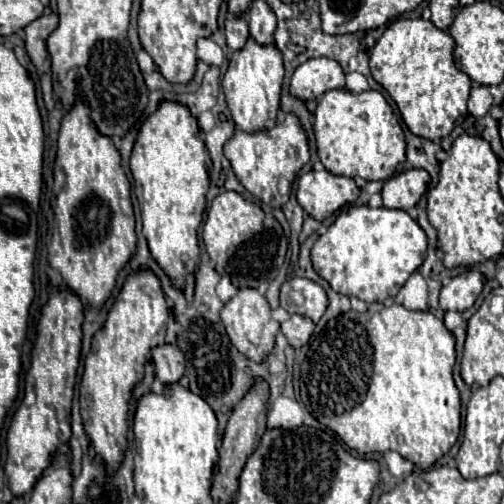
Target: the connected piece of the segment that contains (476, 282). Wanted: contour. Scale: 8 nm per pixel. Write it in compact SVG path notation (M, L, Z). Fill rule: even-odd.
M471 268L471 270L465 270L461 272L459 276L455 276L449 284L443 286L441 290L441 308L447 312L447 310L467 310L475 304L477 296L481 294L483 290L483 284L485 284L485 278L479 270Z

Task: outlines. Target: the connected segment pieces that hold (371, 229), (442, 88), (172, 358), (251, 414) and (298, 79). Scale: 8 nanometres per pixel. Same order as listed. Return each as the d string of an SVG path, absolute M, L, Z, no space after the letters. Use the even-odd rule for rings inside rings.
M349 206L339 212L335 222L321 234L311 250L313 268L321 278L325 278L333 290L357 296L365 302L385 302L397 296L397 290L407 282L407 278L419 270L427 256L427 236L421 226L405 210L389 208L369 208L369 206Z
M423 18L393 20L369 52L373 78L391 94L403 122L415 136L437 142L449 136L449 132L467 116L471 78L455 66L453 52L455 42L451 34Z
M163 344L153 348L153 366L161 384L167 386L169 382L179 382L183 378L185 356L179 348L171 344Z
M255 378L253 386L247 390L245 398L233 408L233 414L227 422L223 442L219 448L219 458L221 458L219 460L219 472L217 472L213 488L211 488L211 494L215 500L223 500L223 502L233 500L233 496L237 492L237 478L245 466L245 460L259 446L261 436L267 430L267 400L269 400L269 384L263 378Z
M313 58L301 64L291 78L291 94L301 100L317 100L325 92L343 88L345 72L331 58Z

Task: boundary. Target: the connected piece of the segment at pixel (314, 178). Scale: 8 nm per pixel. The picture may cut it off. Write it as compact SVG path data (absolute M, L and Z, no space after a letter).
M311 170L301 174L297 182L297 200L301 208L315 220L325 220L341 206L359 198L359 188L353 178L335 176L327 170Z

